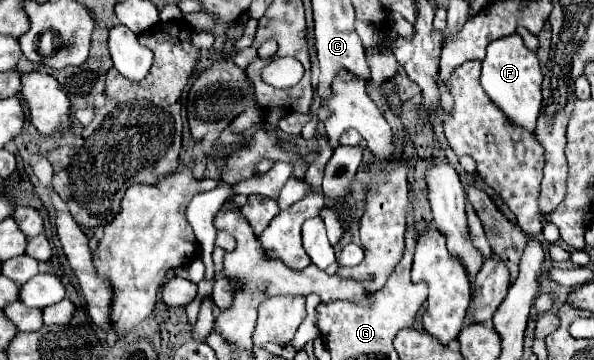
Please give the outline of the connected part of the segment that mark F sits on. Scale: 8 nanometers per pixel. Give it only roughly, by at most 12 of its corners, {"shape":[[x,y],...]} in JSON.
{"shape":[[518,34],[488,44],[480,84],[508,122],[536,128],[542,72]]}

